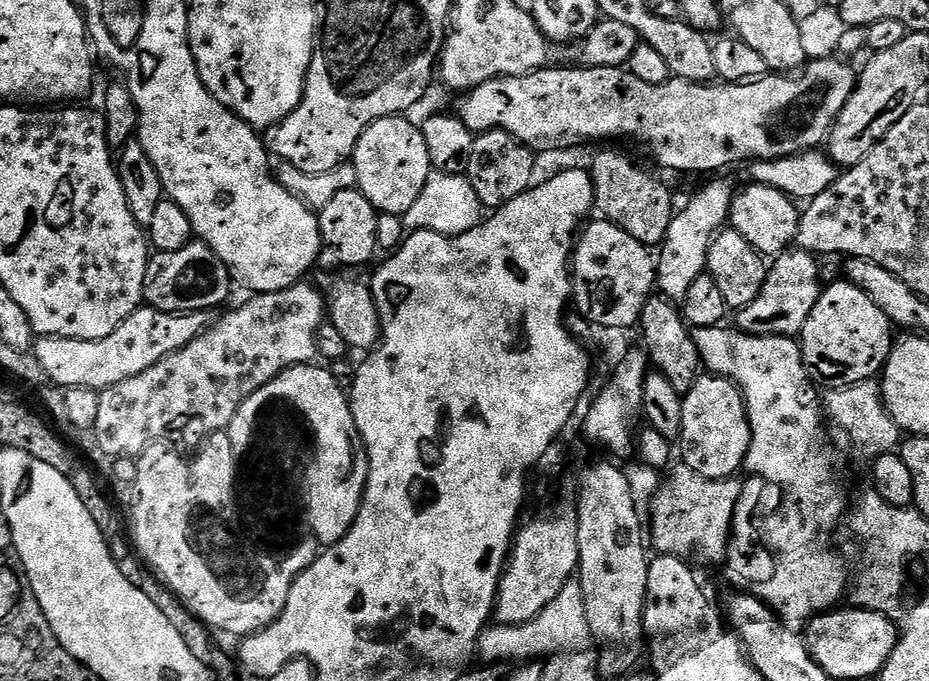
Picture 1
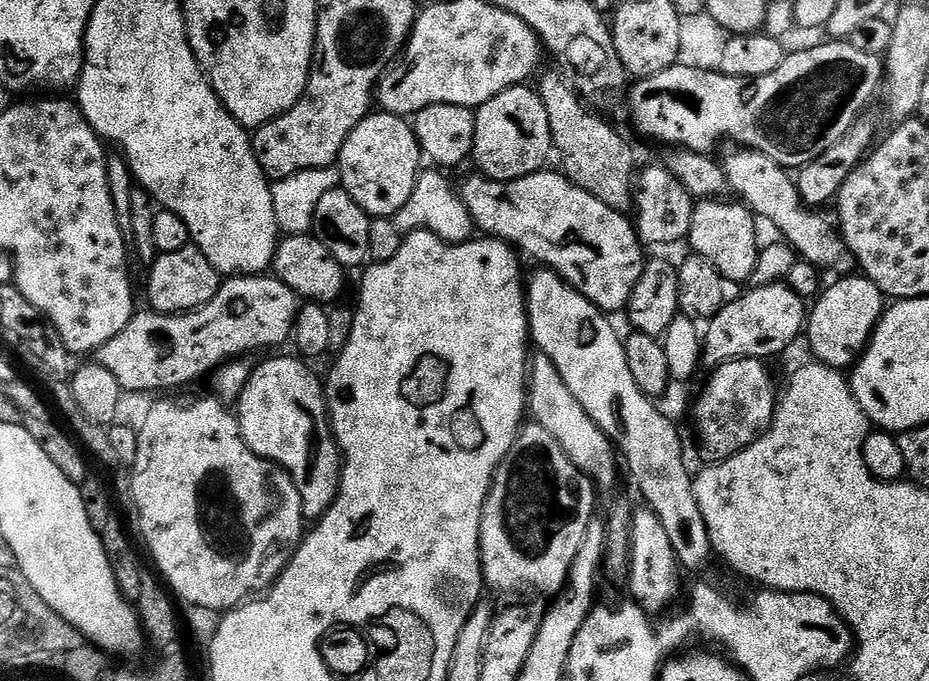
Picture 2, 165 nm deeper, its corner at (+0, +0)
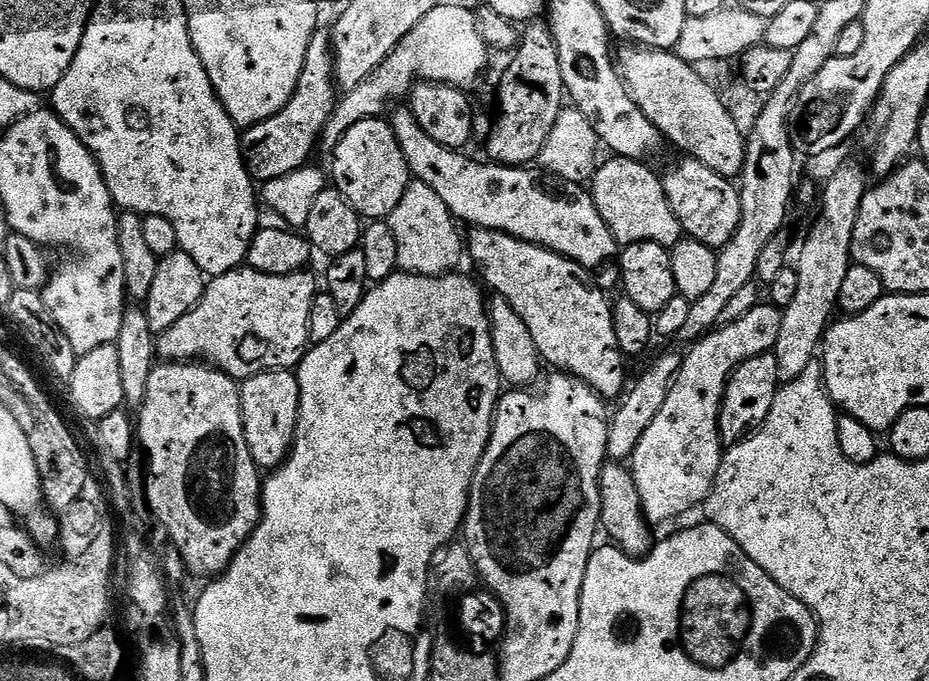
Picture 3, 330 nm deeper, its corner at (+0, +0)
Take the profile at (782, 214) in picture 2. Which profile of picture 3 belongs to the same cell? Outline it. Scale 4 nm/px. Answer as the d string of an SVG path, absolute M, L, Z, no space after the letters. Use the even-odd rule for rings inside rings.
M624 46L618 52L618 71L624 79L628 93L638 102L642 114L654 122L665 141L668 140L676 148L681 148L681 153L687 154L691 159L702 162L702 166L710 166L719 176L729 178L739 177L744 169L744 146L746 137L738 132L737 123L730 116L729 111L722 106L722 96L708 80L699 76L693 65L683 61L675 51L662 48L641 48L639 46Z

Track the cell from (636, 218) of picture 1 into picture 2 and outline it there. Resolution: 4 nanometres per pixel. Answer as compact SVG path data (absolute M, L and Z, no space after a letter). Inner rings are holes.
M554 70L541 71L536 89L550 117L553 147L564 159L562 170L580 189L616 212L627 213L634 204L636 169L629 144L600 117L588 112L576 90Z

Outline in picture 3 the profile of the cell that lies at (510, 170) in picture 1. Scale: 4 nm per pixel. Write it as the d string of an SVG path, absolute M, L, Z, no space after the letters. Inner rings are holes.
M532 22L525 28L500 80L500 105L488 136L489 157L509 166L528 166L539 161L542 146L546 146L546 138L550 138L550 130L554 130L554 122L558 122L558 114L566 106L562 62L558 62L551 28L544 22Z

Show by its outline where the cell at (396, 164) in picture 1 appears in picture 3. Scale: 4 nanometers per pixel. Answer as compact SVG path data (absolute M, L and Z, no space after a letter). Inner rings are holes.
M373 118L350 126L350 130L346 130L346 134L342 134L336 149L330 153L330 160L332 160L331 183L344 195L346 202L350 202L352 209L365 221L387 221L394 206L398 206L398 202L402 202L402 194L406 194L410 183L408 163L402 154L402 146L398 146L398 138L394 138L391 123L384 118Z

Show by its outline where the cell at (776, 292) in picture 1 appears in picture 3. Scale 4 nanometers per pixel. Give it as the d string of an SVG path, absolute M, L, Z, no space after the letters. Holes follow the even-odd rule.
M759 302L754 310L750 310L750 314L742 314L738 322L724 324L719 330L701 336L687 349L688 356L686 352L670 394L666 394L666 402L662 410L658 410L658 418L650 422L646 434L642 434L642 442L638 442L630 457L632 477L638 486L638 498L642 498L642 510L649 525L657 526L667 520L676 520L686 515L691 508L699 509L707 500L710 490L716 484L726 451L725 445L720 443L720 411L728 380L732 371L742 362L771 353L778 342L778 330L782 330L781 309L774 307L771 302Z

